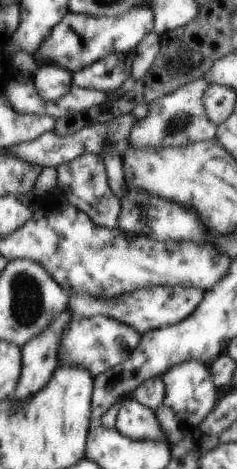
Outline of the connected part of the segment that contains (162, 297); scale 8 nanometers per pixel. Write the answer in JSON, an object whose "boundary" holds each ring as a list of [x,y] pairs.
{"boundary":[[[152,287],[152,289],[138,289],[130,295],[114,297],[114,299],[92,299],[92,297],[68,296],[70,314],[74,317],[90,317],[101,315],[124,321],[126,325],[134,325],[134,329],[142,329],[142,333],[160,329],[166,325],[174,325],[188,317],[196,305],[204,299],[204,292],[193,287]]]}

